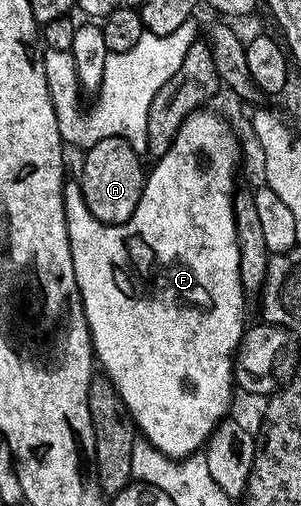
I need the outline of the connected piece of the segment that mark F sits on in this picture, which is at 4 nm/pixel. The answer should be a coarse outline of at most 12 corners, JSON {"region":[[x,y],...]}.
{"region":[[193,111],[135,213],[65,184],[93,354],[144,442],[235,392],[241,147]]}

